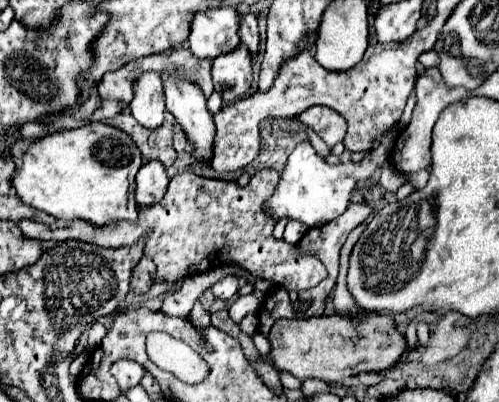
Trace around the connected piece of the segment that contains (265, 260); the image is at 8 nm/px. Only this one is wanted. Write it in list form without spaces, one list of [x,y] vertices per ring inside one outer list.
[[[262,169],[256,173],[246,187],[238,187],[230,181],[220,179],[206,179],[198,177],[190,171],[176,175],[164,199],[154,207],[140,207],[140,217],[136,225],[104,225],[96,229],[86,221],[56,221],[52,225],[44,225],[32,219],[22,219],[18,223],[22,237],[38,239],[38,241],[84,241],[98,247],[120,247],[130,245],[146,235],[148,229],[152,233],[146,239],[144,255],[152,257],[156,263],[156,279],[166,283],[176,283],[178,279],[190,273],[204,273],[214,269],[216,265],[222,267],[226,263],[238,263],[254,277],[270,279],[274,283],[286,285],[290,297],[294,297],[302,289],[316,287],[322,279],[326,279],[326,267],[312,255],[300,253],[298,245],[288,245],[282,239],[274,239],[274,221],[266,219],[260,213],[260,205],[276,187],[278,173],[274,169]]]

